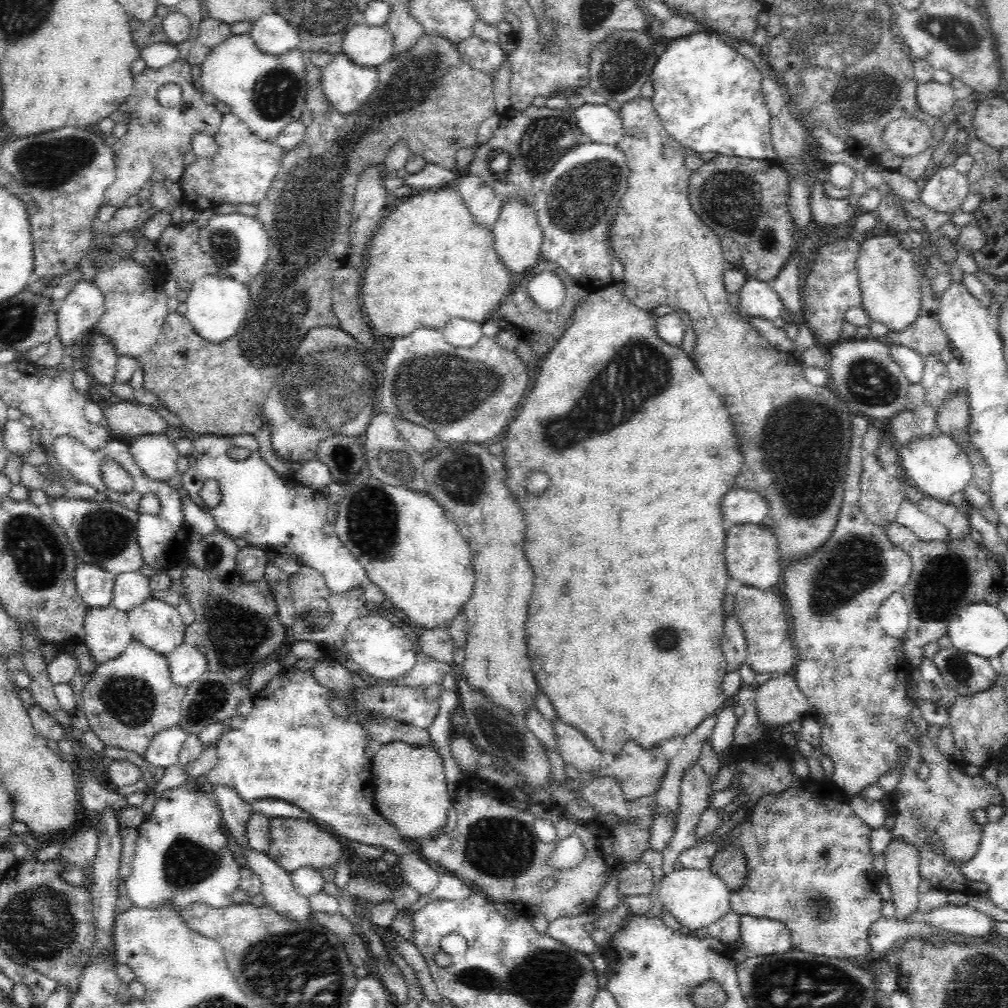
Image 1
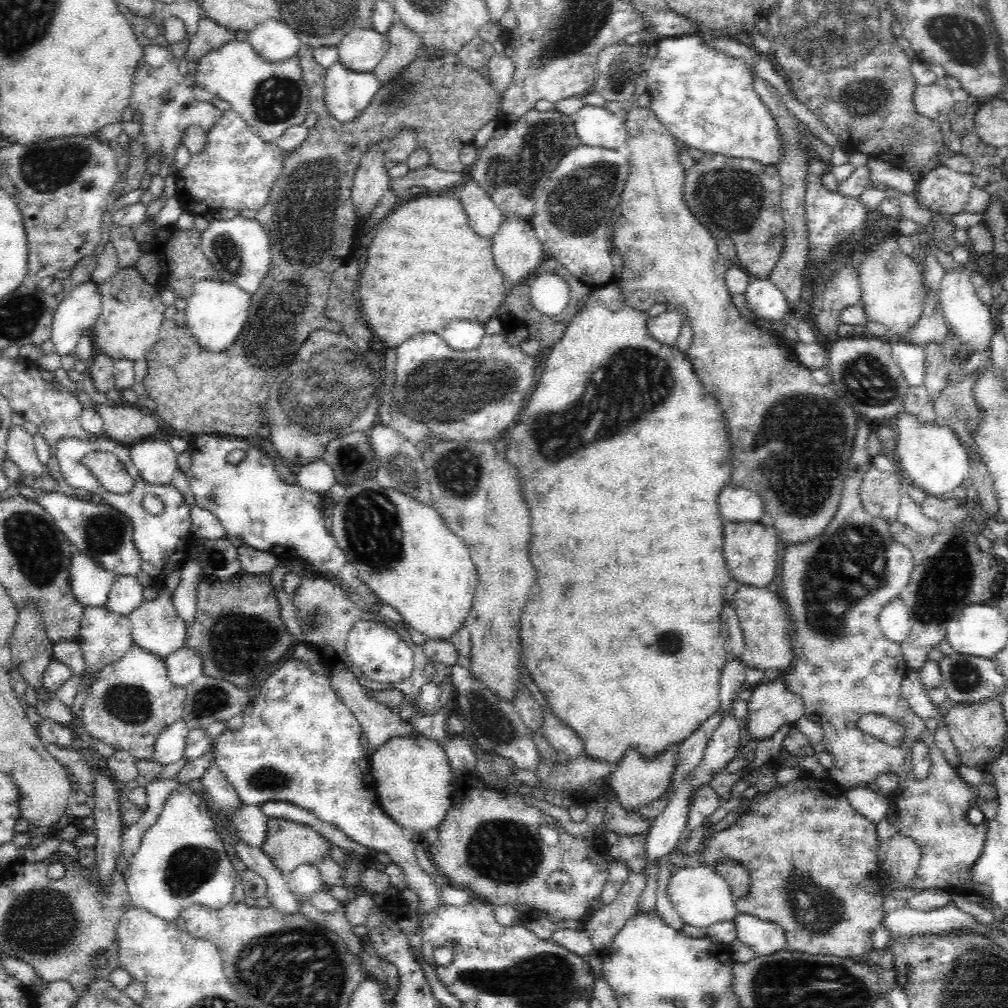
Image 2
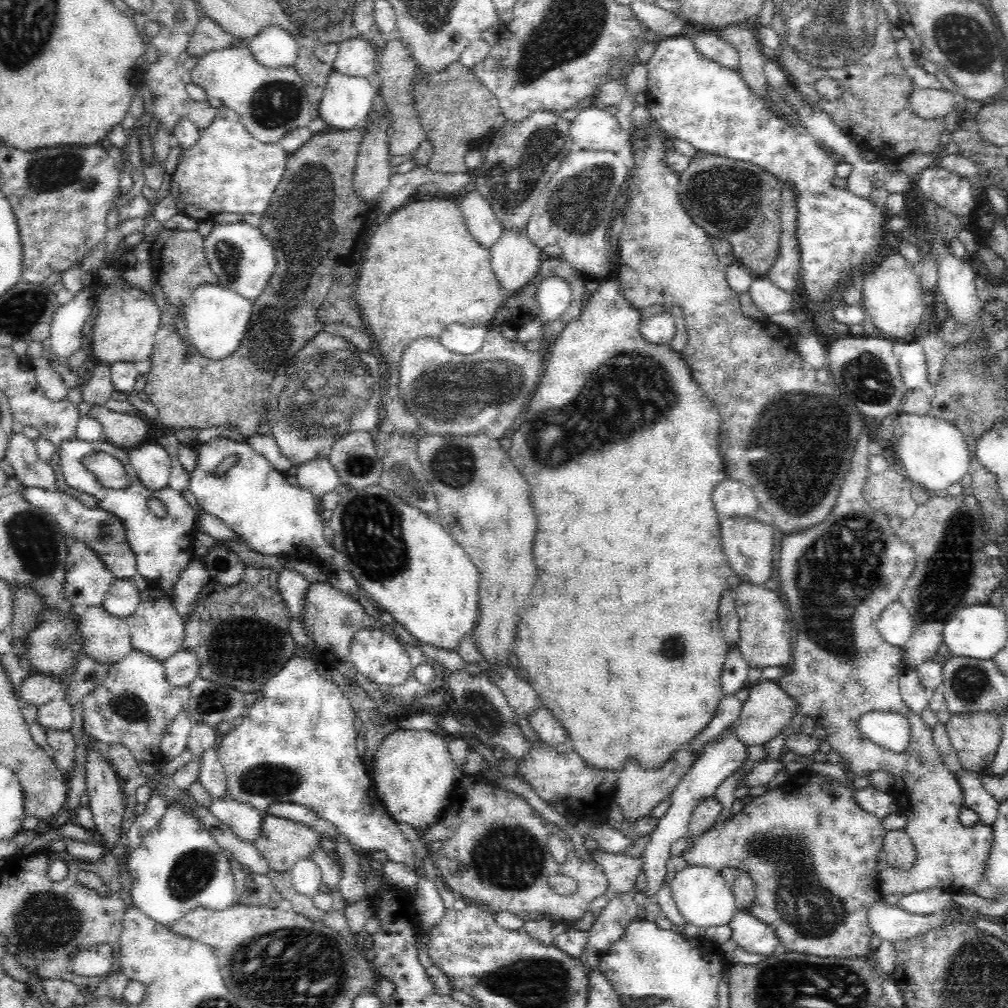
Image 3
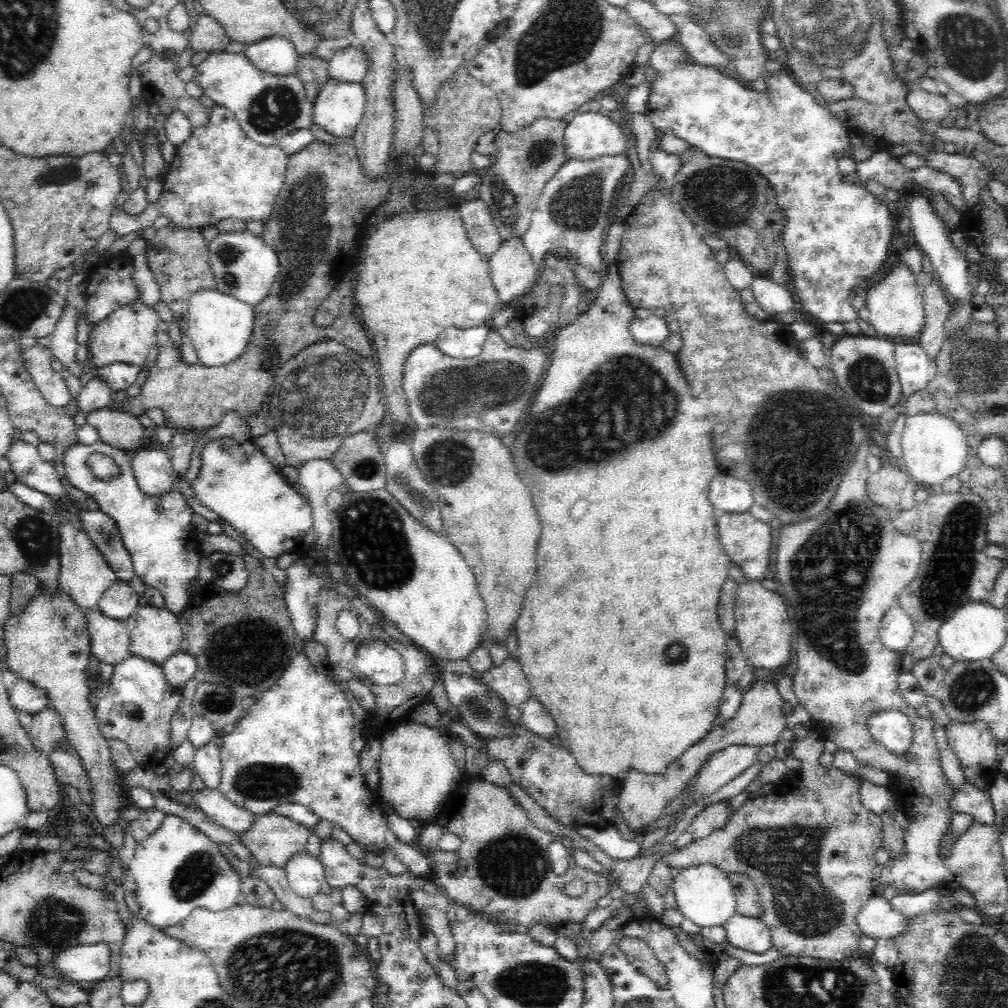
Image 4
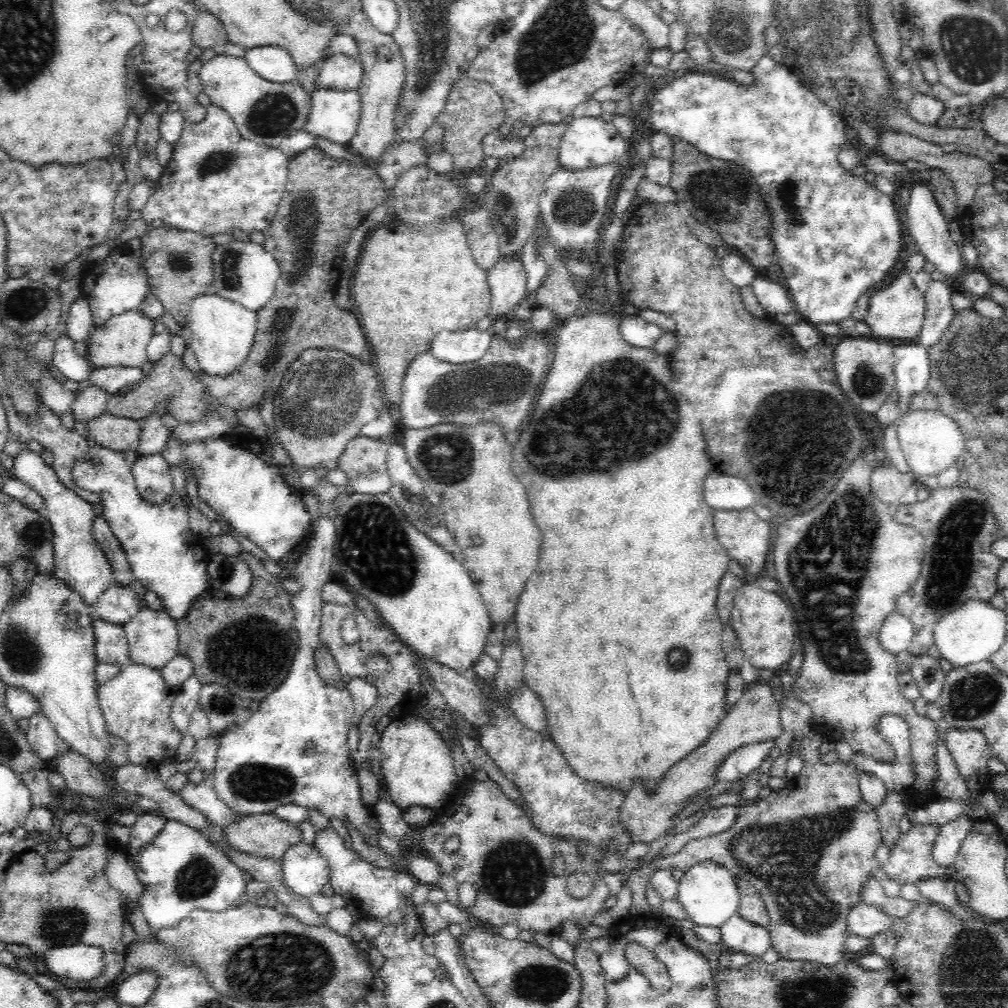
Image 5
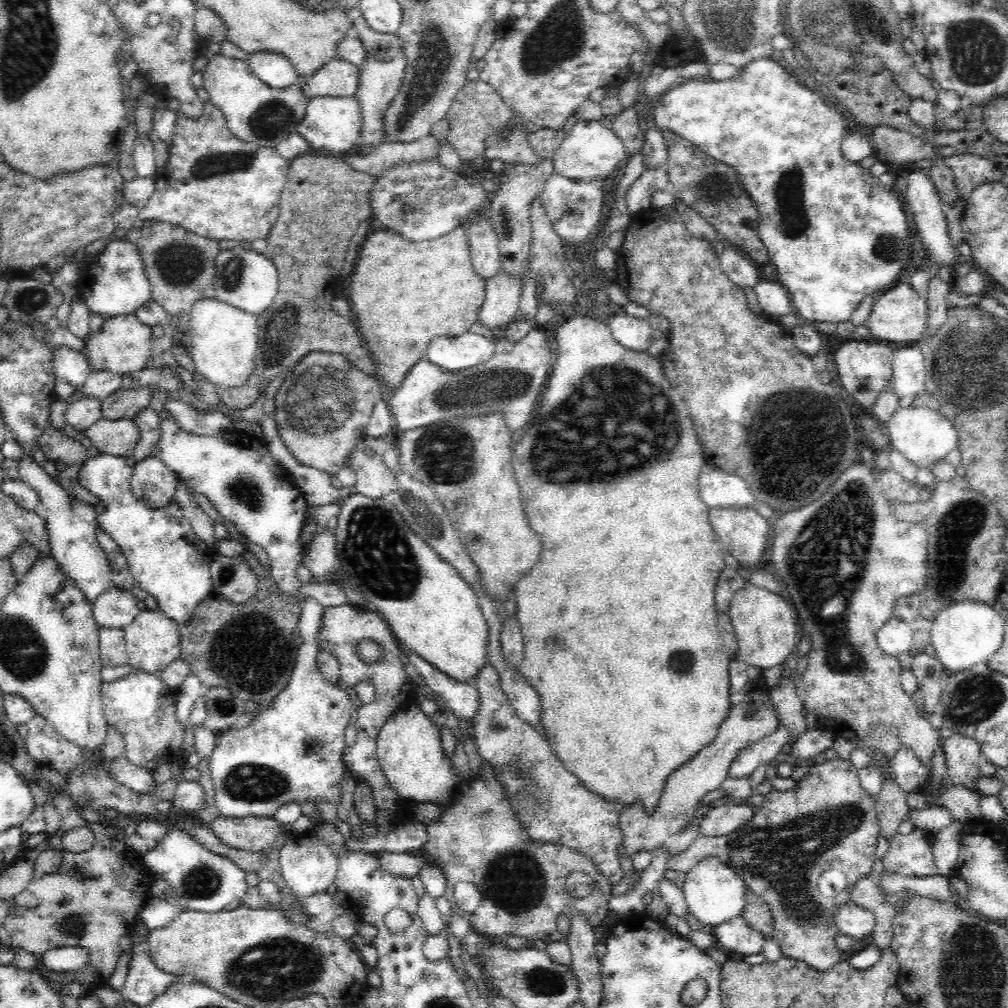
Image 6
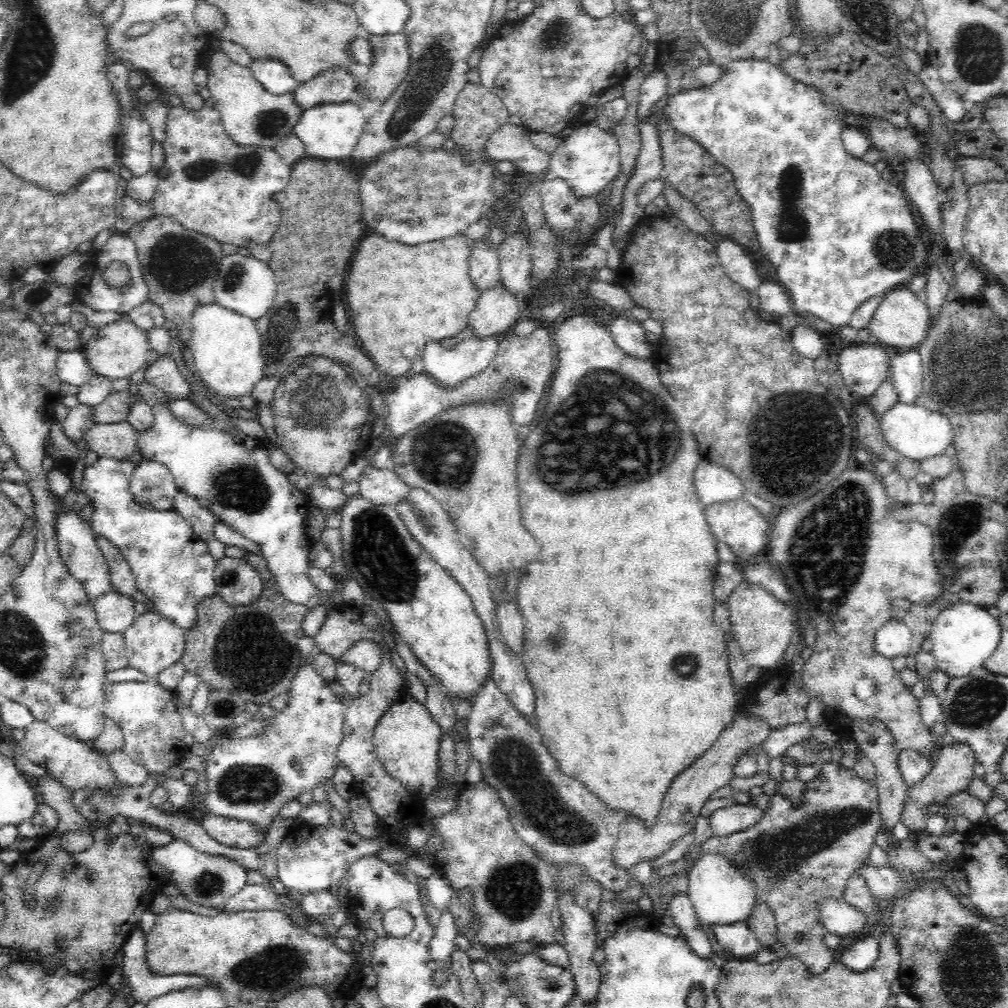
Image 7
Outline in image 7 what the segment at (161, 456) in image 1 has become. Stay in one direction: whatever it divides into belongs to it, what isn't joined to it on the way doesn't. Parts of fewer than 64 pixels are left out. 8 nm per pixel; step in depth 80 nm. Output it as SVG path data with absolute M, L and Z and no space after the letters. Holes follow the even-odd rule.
M145 459L136 464L129 478L129 490L138 504L160 511L173 508L173 499L179 492L177 484L174 482L174 477L167 466L164 466L157 460Z

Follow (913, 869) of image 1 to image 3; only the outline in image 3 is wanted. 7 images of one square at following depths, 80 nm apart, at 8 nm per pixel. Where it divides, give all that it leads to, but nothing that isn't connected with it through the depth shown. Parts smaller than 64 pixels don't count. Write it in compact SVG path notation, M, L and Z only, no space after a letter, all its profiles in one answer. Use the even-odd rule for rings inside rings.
M903 830L888 832L883 840L886 858L882 866L909 871L915 865L916 851Z

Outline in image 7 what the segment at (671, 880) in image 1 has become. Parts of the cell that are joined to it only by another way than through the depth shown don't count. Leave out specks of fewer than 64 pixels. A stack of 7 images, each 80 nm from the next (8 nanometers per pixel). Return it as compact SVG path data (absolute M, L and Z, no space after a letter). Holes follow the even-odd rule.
M714 853L705 854L688 872L687 897L692 901L696 917L709 925L732 924L746 920L758 898L752 881L726 857Z

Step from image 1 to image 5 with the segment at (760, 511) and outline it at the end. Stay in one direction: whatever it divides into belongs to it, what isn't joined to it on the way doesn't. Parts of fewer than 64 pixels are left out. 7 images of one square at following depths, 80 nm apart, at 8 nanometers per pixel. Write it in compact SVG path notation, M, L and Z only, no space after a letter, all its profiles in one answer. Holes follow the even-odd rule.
M716 470L710 471L704 481L704 498L714 512L743 511L757 504L744 479Z

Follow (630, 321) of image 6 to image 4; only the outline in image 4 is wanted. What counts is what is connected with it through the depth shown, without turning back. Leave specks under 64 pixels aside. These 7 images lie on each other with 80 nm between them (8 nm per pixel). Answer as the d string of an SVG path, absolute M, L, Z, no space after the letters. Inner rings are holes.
M661 312L644 318L636 317L631 324L631 333L642 345L662 347L671 333L668 329L669 319L670 315Z

